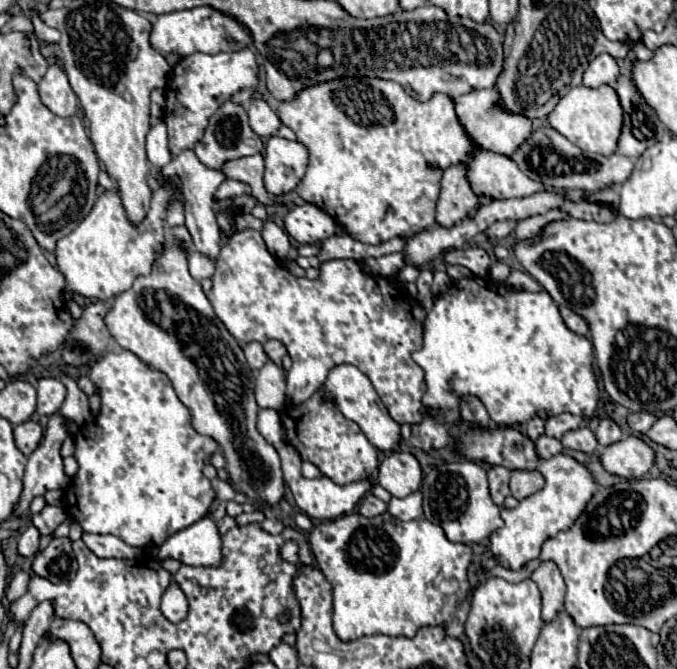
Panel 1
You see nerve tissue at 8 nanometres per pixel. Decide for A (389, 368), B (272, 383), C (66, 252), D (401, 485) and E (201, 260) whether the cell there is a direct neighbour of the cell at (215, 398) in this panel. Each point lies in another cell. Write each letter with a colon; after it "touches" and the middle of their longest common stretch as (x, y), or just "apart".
A: touches (222, 321)
B: touches (254, 392)
C: touches (140, 275)
D: apart
E: touches (190, 272)

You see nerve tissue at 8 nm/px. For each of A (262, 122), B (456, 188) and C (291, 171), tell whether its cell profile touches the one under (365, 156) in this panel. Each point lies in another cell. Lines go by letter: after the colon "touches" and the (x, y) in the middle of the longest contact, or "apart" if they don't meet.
A: touches (279, 118)
B: touches (439, 187)
C: touches (307, 162)

